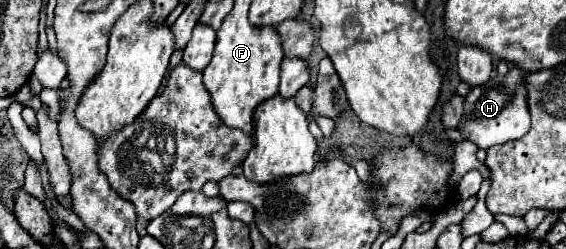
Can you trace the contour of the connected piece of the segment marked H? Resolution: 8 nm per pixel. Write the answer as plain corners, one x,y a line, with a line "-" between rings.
511,66
505,76
497,74
485,86
475,86
465,98
465,116
459,132
483,150
495,144
523,138
529,132
529,124
531,124
525,76
527,76
525,70
521,70
519,66

